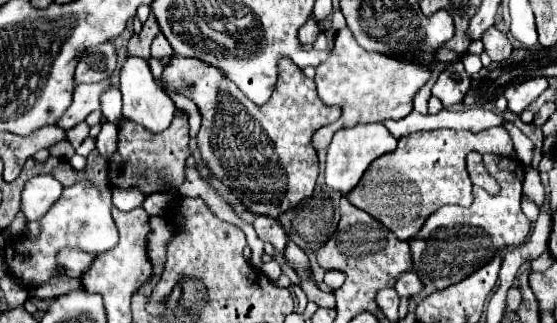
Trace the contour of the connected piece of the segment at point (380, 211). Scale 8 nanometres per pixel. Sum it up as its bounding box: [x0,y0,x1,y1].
[346,125,514,241]

